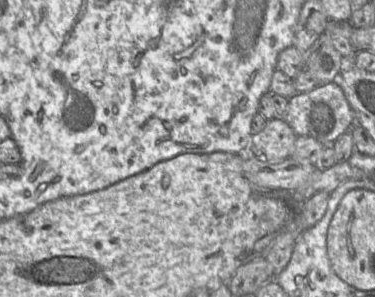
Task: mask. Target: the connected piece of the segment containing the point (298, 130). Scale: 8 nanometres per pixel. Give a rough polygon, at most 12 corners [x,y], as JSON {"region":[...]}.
{"region":[[337,81],[291,97],[297,136],[332,145],[355,123]]}

